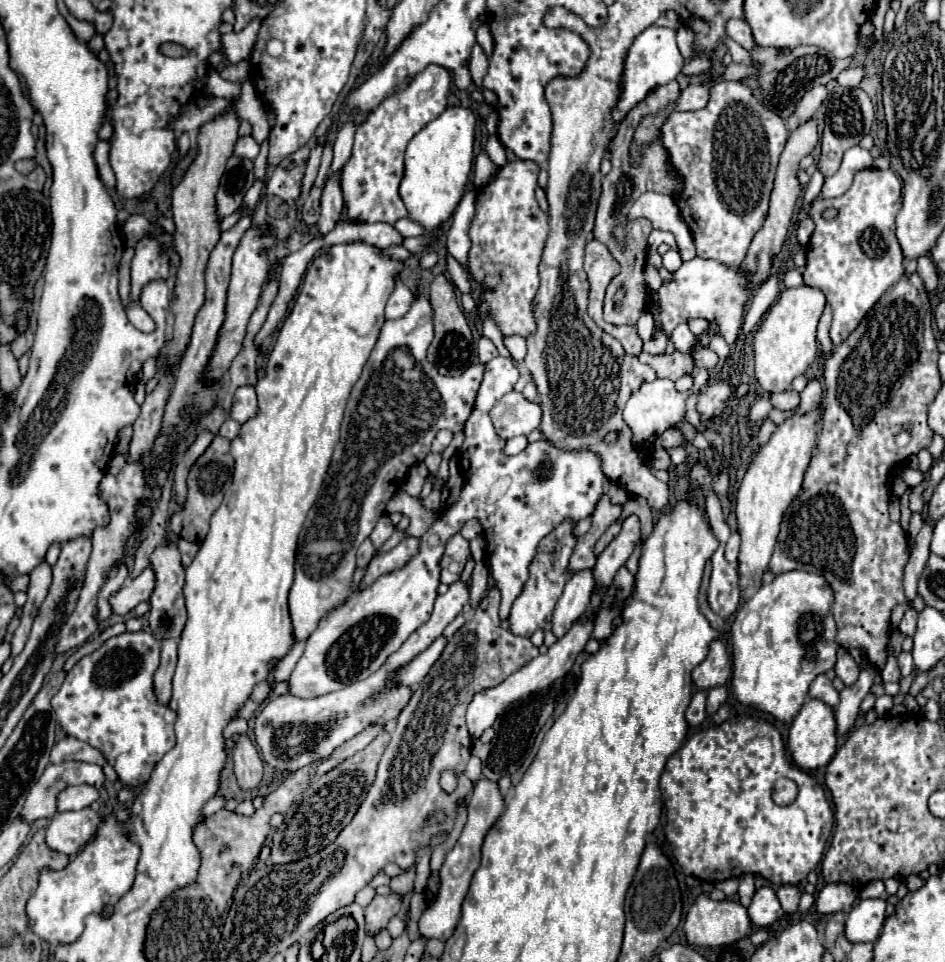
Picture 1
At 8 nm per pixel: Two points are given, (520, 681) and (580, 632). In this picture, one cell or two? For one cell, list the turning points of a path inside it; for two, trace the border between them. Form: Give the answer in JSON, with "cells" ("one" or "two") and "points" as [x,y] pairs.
{"cells":"one","points":[[541,675]]}

